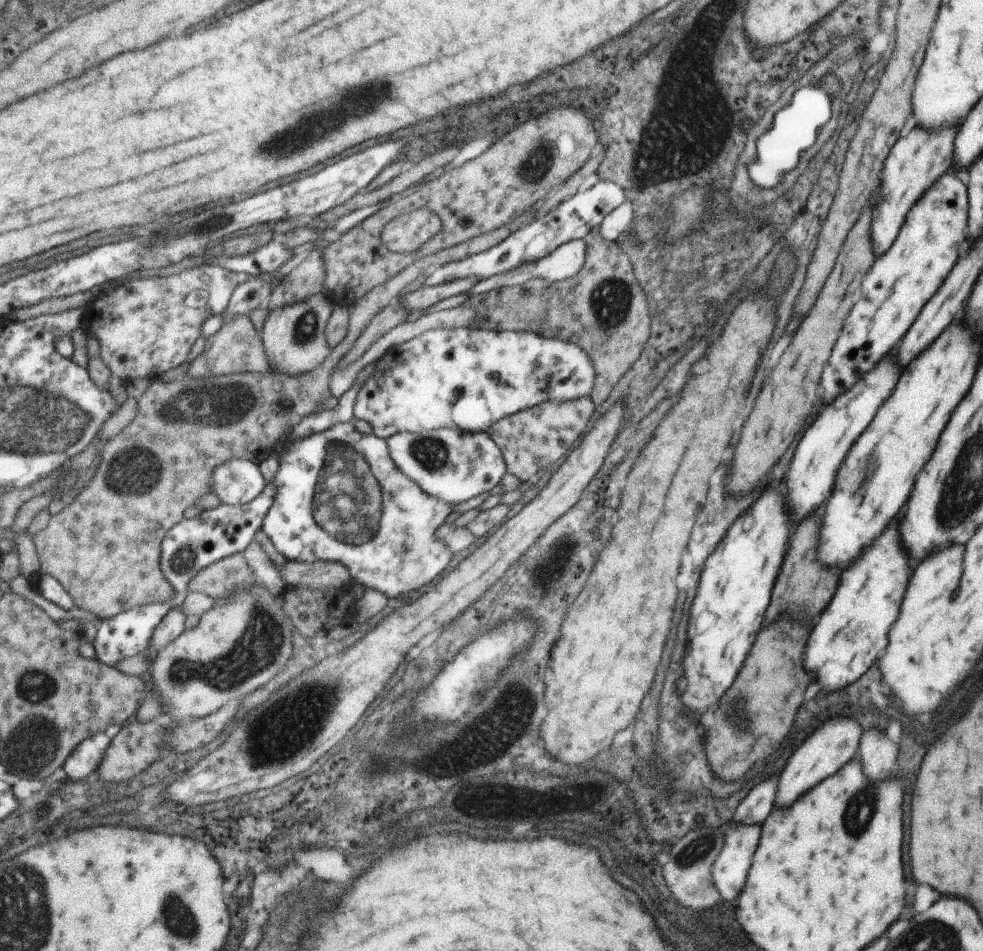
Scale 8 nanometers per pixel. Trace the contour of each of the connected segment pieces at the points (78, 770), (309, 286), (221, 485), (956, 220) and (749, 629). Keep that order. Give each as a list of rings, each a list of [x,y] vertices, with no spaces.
[[[106,731],[95,733],[83,739],[63,764],[64,771],[73,780],[84,781],[96,773],[113,737]]]
[[[317,245],[272,292],[267,312],[281,307],[303,303],[305,299],[323,292],[326,282],[326,265],[323,246]]]
[[[233,459],[225,461],[217,468],[215,476],[212,478],[212,492],[220,499],[221,504],[244,505],[255,500],[257,496],[268,486],[268,481],[261,474],[261,468],[251,460]]]
[[[947,173],[945,176],[941,175],[937,182],[933,183],[931,187],[928,188],[927,191],[924,192],[923,196],[919,198],[919,202],[909,210],[909,214],[907,214],[907,218],[905,218],[905,223],[901,226],[896,239],[897,244],[893,244],[893,252],[885,251],[882,255],[879,255],[876,258],[877,264],[873,263],[871,270],[863,276],[863,282],[860,284],[860,295],[855,303],[853,303],[853,312],[849,312],[849,324],[845,324],[845,330],[840,331],[840,336],[837,339],[837,346],[833,346],[832,352],[833,354],[829,355],[829,362],[827,362],[827,366],[825,366],[825,376],[821,376],[821,388],[823,388],[823,400],[825,402],[831,402],[835,396],[837,396],[837,392],[843,392],[843,390],[847,390],[861,374],[864,376],[864,372],[871,371],[875,368],[876,364],[880,362],[881,358],[885,356],[885,352],[893,352],[895,351],[897,342],[903,340],[903,336],[905,332],[907,332],[907,328],[912,326],[913,320],[919,316],[921,312],[921,306],[925,304],[925,302],[929,302],[929,298],[931,298],[931,294],[939,288],[939,284],[943,282],[943,278],[947,276],[947,272],[951,270],[951,266],[955,264],[955,258],[957,258],[957,246],[963,242],[963,236],[967,238],[967,196],[965,196],[965,184],[961,184],[955,176],[951,176],[951,174]]]
[[[765,490],[741,514],[741,520],[729,528],[729,536],[721,540],[721,548],[709,556],[687,626],[687,650],[683,658],[687,692],[681,696],[681,702],[688,719],[713,708],[743,664],[761,626],[763,612],[769,606],[769,594],[783,560],[789,528],[791,520],[781,490]]]

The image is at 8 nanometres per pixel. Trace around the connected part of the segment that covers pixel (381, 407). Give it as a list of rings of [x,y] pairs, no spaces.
[[[479,325],[456,328],[456,329],[431,329],[423,334],[407,341],[406,343],[395,345],[389,349],[377,362],[373,376],[362,386],[356,396],[353,407],[353,414],[356,418],[367,421],[372,427],[373,434],[382,439],[391,439],[393,435],[404,432],[421,432],[421,430],[431,430],[431,428],[451,429],[451,426],[459,426],[465,432],[487,432],[488,428],[498,420],[526,408],[535,407],[536,404],[552,401],[560,403],[563,401],[574,401],[581,397],[589,396],[591,386],[595,385],[593,378],[593,368],[591,361],[584,349],[569,341],[557,340],[555,338],[544,337],[529,331],[509,331],[481,329]]]

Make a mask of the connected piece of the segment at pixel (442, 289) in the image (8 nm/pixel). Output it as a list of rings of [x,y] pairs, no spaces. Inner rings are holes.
[[[467,277],[434,287],[423,285],[418,290],[407,293],[398,299],[408,311],[417,312],[417,310],[429,308],[429,306],[435,304],[435,302],[439,302],[439,300],[443,300],[443,298],[467,292],[468,288],[477,281],[479,279],[476,277]]]

